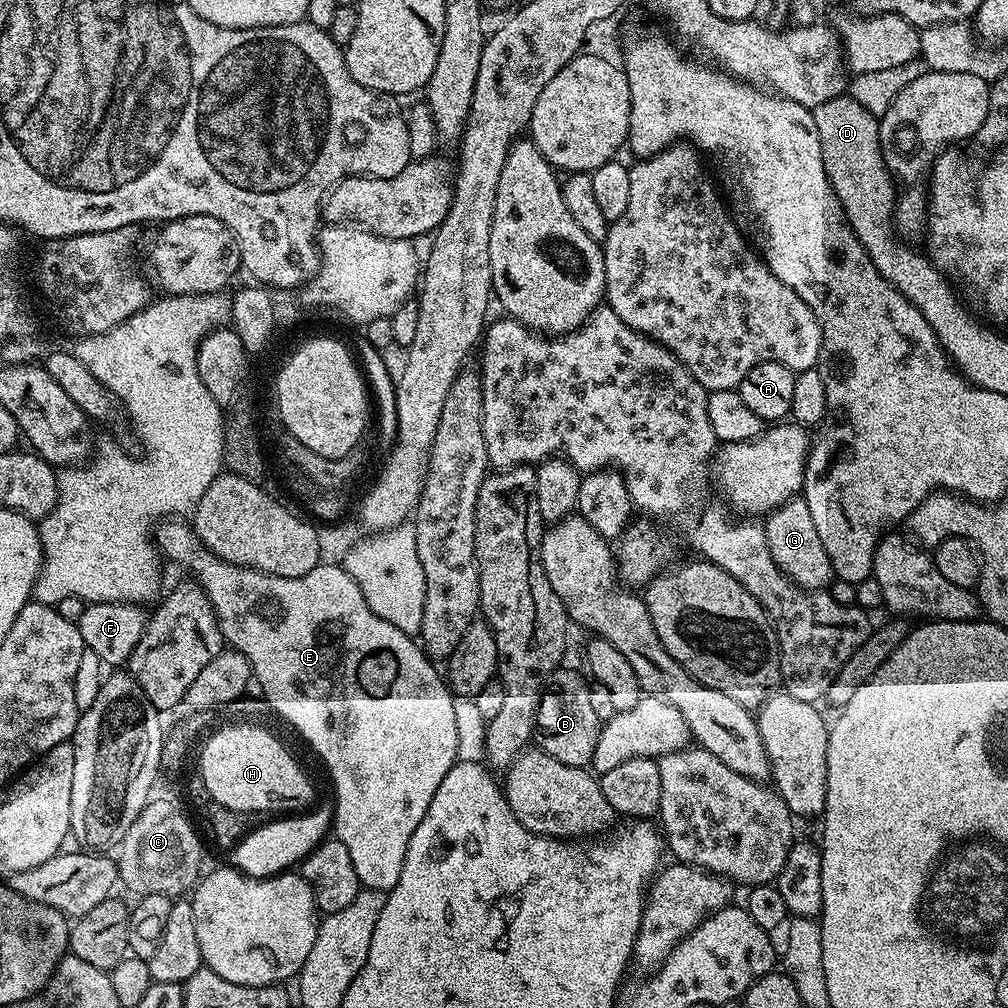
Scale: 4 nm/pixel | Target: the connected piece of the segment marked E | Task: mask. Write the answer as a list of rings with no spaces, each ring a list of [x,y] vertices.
[[[172,518],[161,523],[155,529],[154,543],[159,555],[165,561],[173,560],[178,567],[185,568],[188,572],[196,572],[195,579],[214,610],[225,645],[229,649],[241,652],[248,659],[255,683],[257,685],[260,683],[259,691],[272,707],[273,713],[277,717],[280,715],[320,755],[321,762],[328,767],[328,772],[332,775],[332,784],[336,787],[334,836],[350,853],[361,885],[373,888],[376,892],[385,894],[391,892],[398,878],[402,878],[402,862],[406,858],[410,838],[414,838],[414,830],[418,830],[418,822],[426,818],[430,802],[434,794],[438,794],[438,786],[442,786],[442,778],[446,778],[446,774],[450,774],[452,767],[458,763],[456,759],[458,729],[454,727],[454,697],[445,677],[441,673],[440,676],[436,673],[437,665],[429,659],[423,647],[409,633],[398,630],[398,626],[386,622],[381,616],[374,614],[374,610],[370,610],[358,582],[354,582],[351,574],[339,563],[321,562],[314,570],[301,576],[271,576],[269,572],[257,572],[255,568],[242,568],[239,564],[230,564],[208,552],[198,543],[193,529],[180,518]]]

